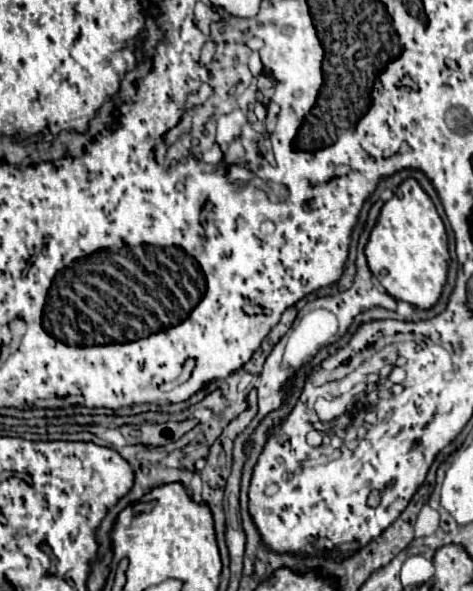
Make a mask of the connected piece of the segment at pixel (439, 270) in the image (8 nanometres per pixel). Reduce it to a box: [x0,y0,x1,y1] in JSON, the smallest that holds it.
[366,179,450,309]

